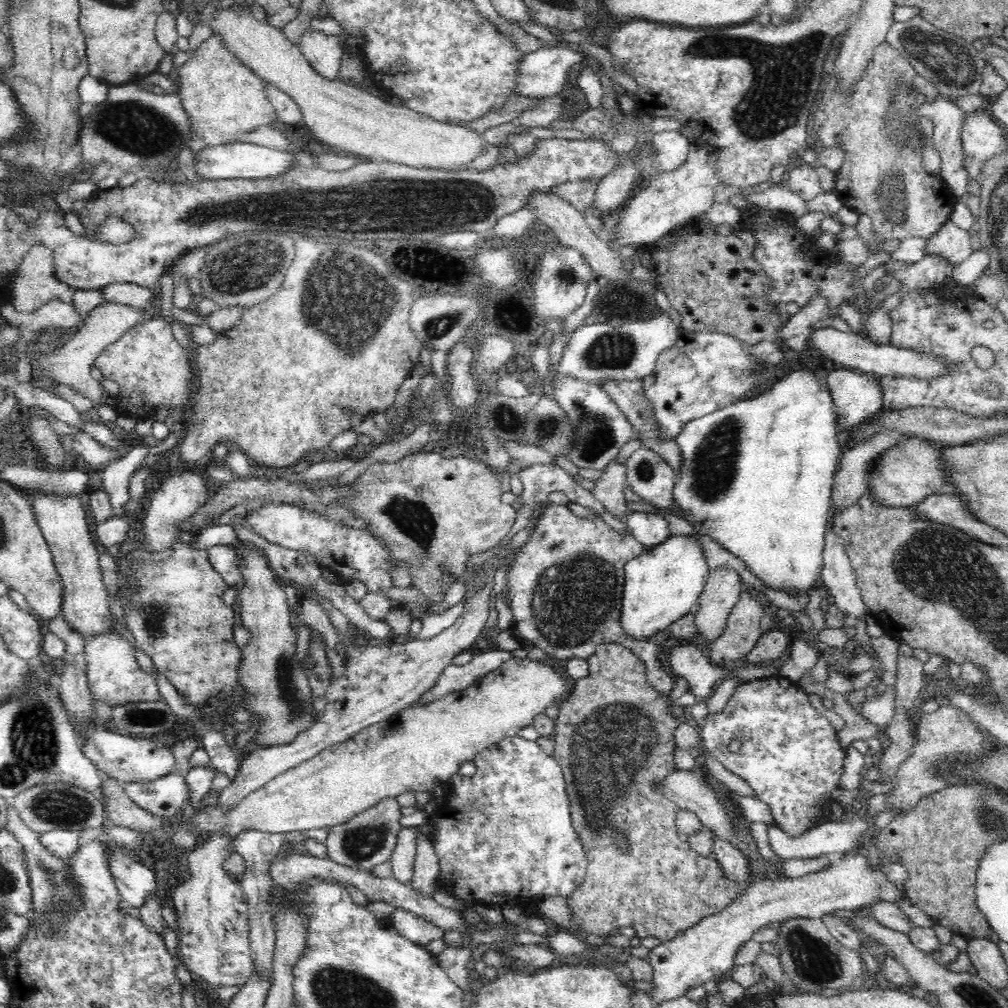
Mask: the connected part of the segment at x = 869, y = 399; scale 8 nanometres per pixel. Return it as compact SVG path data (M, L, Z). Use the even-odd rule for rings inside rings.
M835 367L825 374L826 385L832 391L832 399L834 399L836 422L844 430L843 435L851 434L864 421L870 420L882 410L883 390L878 379L870 373L858 373L841 367Z

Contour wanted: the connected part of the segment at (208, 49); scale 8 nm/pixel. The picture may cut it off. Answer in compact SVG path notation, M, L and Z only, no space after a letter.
M213 34L206 38L193 55L176 68L174 75L179 82L178 96L188 113L191 126L190 150L196 154L204 147L234 143L240 135L256 127L272 127L277 116L265 93L268 82L244 66Z

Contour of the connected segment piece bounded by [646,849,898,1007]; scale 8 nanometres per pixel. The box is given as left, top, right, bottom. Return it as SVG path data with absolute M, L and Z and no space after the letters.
M863 849L848 852L839 862L802 878L772 875L772 879L751 880L739 897L724 910L678 932L674 940L666 940L649 950L646 959L653 968L654 986L648 990L648 995L657 1007L665 1000L681 997L693 986L718 981L729 975L734 968L737 948L772 922L784 922L792 918L822 918L824 914L836 910L865 911L878 901L896 902L897 895L895 884L885 877L878 864L870 864Z

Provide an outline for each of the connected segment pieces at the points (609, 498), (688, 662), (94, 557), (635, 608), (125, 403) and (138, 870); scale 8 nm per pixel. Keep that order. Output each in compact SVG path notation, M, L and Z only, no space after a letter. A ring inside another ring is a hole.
M612 460L604 468L600 478L594 482L593 491L596 501L600 502L614 518L618 518L622 522L626 522L626 518L631 512L624 494L624 488L628 486L626 475L625 463Z
M678 642L671 647L668 656L672 672L685 678L696 696L696 704L690 708L690 712L698 727L703 726L709 716L705 701L714 693L726 673L725 668L716 667L710 662L706 651L700 644Z
M20 488L21 492L33 498L32 509L38 521L38 527L52 551L54 565L60 573L63 586L63 604L61 613L66 622L85 639L88 636L98 636L102 632L112 632L112 613L110 599L104 582L102 571L98 565L98 550L90 537L86 513L82 508L82 500L76 496L56 497L44 495L32 488Z
M671 535L643 550L625 566L620 626L636 640L653 640L658 632L669 631L672 622L686 616L698 605L710 569L700 542L690 535Z
M148 316L125 332L116 342L108 346L95 364L104 378L118 383L120 394L116 396L116 410L123 416L148 419L152 410L163 404L174 410L186 408L188 380L192 378L191 358L172 333L170 323L160 316Z
M112 842L107 843L109 865L124 906L139 909L156 888L154 871L134 861Z

